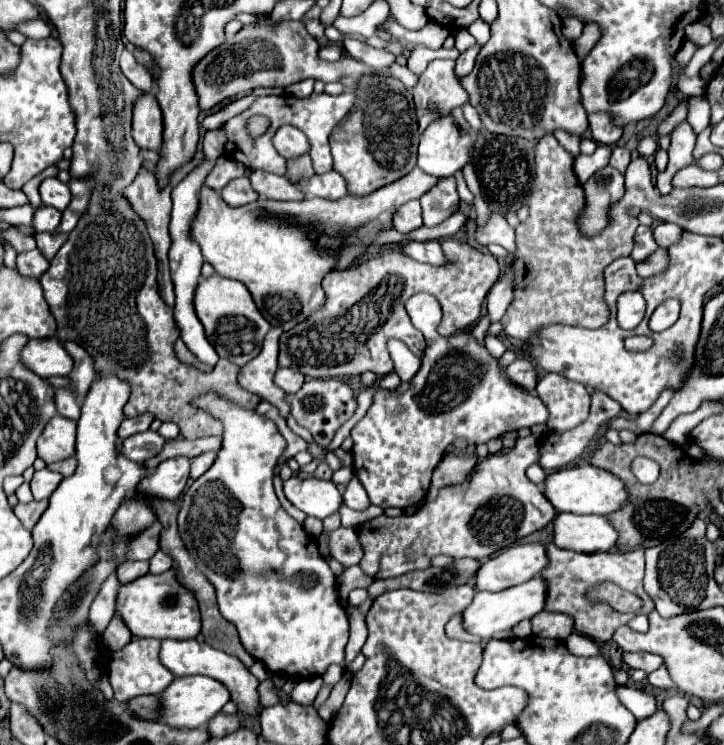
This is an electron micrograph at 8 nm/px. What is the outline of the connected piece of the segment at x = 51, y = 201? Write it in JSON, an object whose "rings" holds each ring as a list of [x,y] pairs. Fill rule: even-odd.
{"rings":[[[56,177],[44,179],[40,183],[40,197],[42,197],[44,205],[50,205],[58,211],[64,211],[70,203],[70,189],[68,189],[66,183],[58,181]]]}

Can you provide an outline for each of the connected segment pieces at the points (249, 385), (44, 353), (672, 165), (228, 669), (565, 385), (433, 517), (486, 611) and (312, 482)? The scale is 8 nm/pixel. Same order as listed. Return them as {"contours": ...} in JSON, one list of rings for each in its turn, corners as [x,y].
{"contours":[[[[272,327],[266,333],[260,355],[240,369],[238,385],[242,389],[258,395],[260,401],[272,403],[280,411],[280,415],[286,419],[290,415],[290,405],[286,403],[286,393],[280,391],[272,383],[276,367],[278,367],[276,357],[278,357],[278,339],[280,339],[280,335],[282,335],[280,327]]],[[[56,337],[30,339],[20,351],[20,361],[26,369],[44,379],[52,375],[66,377],[68,371],[72,371],[72,357]]],[[[682,121],[682,123],[676,125],[676,129],[670,135],[670,139],[672,139],[670,149],[668,149],[670,161],[668,161],[666,171],[664,173],[658,173],[658,183],[656,183],[656,187],[658,187],[658,191],[662,195],[666,195],[672,189],[670,181],[672,181],[674,173],[678,169],[694,163],[692,151],[694,151],[694,143],[696,143],[696,133],[692,131],[692,127],[688,127],[686,121]]],[[[166,639],[166,641],[162,641],[160,661],[176,677],[208,675],[208,677],[224,683],[224,687],[228,687],[228,691],[230,691],[230,701],[236,703],[236,707],[238,707],[238,713],[246,715],[248,719],[258,719],[258,679],[244,667],[244,663],[240,659],[236,659],[224,651],[212,649],[206,643],[198,643],[196,639],[188,639],[188,641]]],[[[544,375],[536,385],[536,393],[550,411],[548,431],[562,433],[580,425],[576,413],[580,413],[580,421],[588,417],[590,395],[580,383],[572,383],[562,375]]],[[[532,435],[518,439],[512,451],[479,459],[463,483],[442,487],[434,503],[424,503],[416,513],[400,517],[380,515],[362,523],[356,529],[364,549],[360,569],[372,579],[388,579],[408,571],[428,569],[430,559],[440,553],[480,561],[540,531],[554,519],[556,511],[548,499],[544,499],[542,489],[526,479],[524,471],[534,465],[536,459],[540,459],[538,439]]],[[[534,577],[522,585],[516,585],[498,593],[488,593],[488,591],[476,593],[472,603],[462,611],[462,627],[472,635],[480,635],[482,641],[488,641],[496,633],[508,631],[514,625],[518,625],[522,619],[530,619],[536,613],[540,613],[544,607],[544,597],[546,597],[546,585],[542,577]]],[[[290,477],[284,483],[284,495],[294,507],[318,519],[336,513],[338,507],[342,505],[342,495],[336,489],[336,485],[332,481],[324,481],[316,477],[308,477],[308,479]]]]}

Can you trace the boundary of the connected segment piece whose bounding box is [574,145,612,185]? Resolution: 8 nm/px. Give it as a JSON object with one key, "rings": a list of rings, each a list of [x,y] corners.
{"rings":[[[600,145],[600,147],[594,151],[594,155],[580,155],[580,157],[578,157],[578,161],[574,163],[574,173],[576,173],[576,177],[580,179],[582,185],[584,185],[596,171],[600,171],[602,167],[608,165],[610,151],[612,151],[612,147]]]}

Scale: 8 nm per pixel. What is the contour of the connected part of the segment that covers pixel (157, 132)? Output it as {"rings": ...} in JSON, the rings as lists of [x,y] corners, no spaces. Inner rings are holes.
{"rings":[[[144,93],[134,107],[132,135],[140,149],[160,151],[162,147],[162,111],[152,93]]]}

